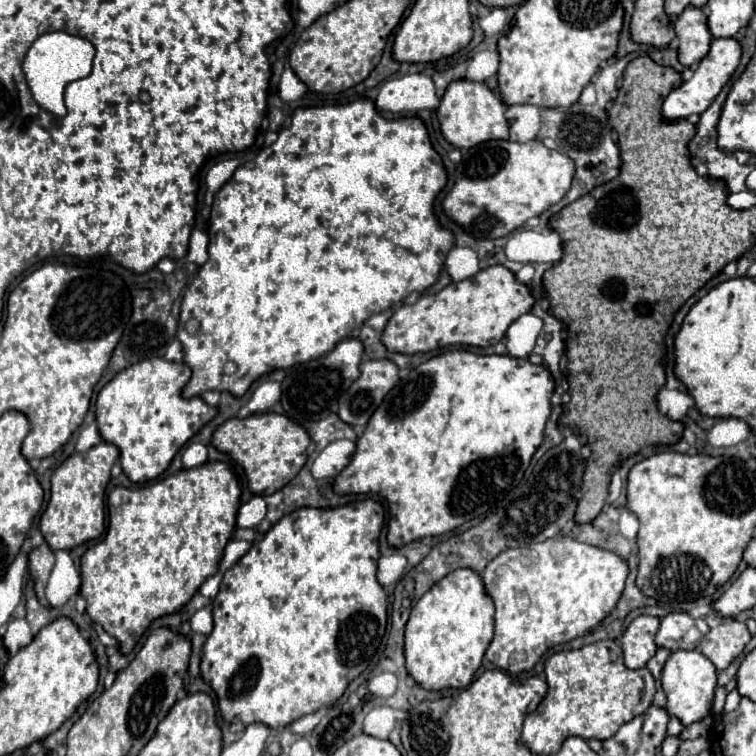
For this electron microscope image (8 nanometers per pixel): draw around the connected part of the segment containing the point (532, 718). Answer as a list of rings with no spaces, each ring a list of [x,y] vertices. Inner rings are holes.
[[[605,639],[605,641],[597,641],[591,645],[585,645],[581,649],[573,649],[573,651],[559,651],[553,653],[547,661],[545,661],[545,677],[547,677],[547,695],[545,699],[539,703],[539,707],[527,715],[525,723],[523,723],[523,745],[533,753],[533,755],[555,755],[563,741],[571,735],[579,735],[583,739],[609,739],[611,735],[615,735],[615,731],[631,721],[635,715],[641,715],[643,711],[647,711],[647,707],[653,701],[655,695],[655,679],[651,677],[651,673],[647,669],[627,669],[623,665],[623,651],[619,647],[617,641]]]

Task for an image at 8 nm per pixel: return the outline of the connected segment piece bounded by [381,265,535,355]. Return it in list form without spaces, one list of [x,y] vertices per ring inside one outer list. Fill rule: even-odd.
[[[503,265],[481,269],[475,277],[449,283],[439,293],[421,295],[411,305],[401,305],[393,311],[381,341],[389,351],[399,353],[427,353],[449,345],[489,347],[499,343],[509,325],[533,309],[535,297],[531,289],[517,281],[517,277]]]

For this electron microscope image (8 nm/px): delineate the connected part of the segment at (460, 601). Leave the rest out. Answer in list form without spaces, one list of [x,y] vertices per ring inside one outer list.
[[[465,567],[445,575],[413,607],[405,627],[405,663],[409,675],[425,689],[465,689],[493,635],[491,599],[483,595],[483,581],[477,571]]]

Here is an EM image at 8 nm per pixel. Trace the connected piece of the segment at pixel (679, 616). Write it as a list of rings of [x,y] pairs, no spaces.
[[[669,613],[661,619],[655,633],[655,645],[669,651],[695,649],[707,631],[705,619],[693,619],[687,613]]]

